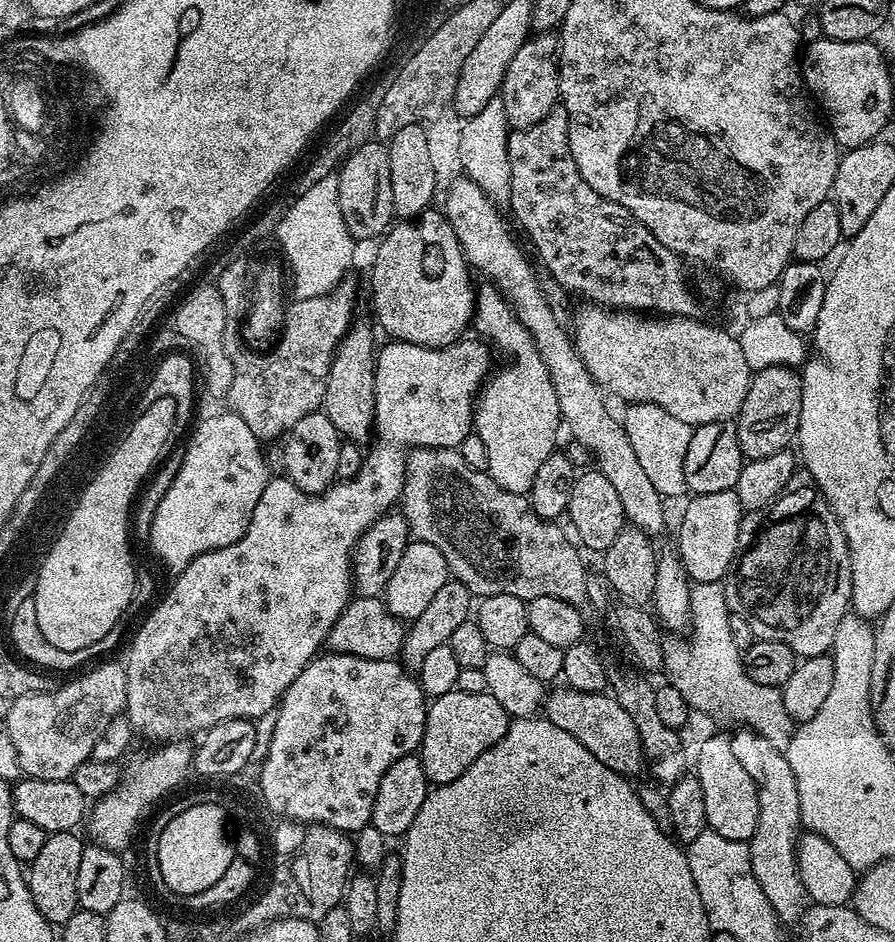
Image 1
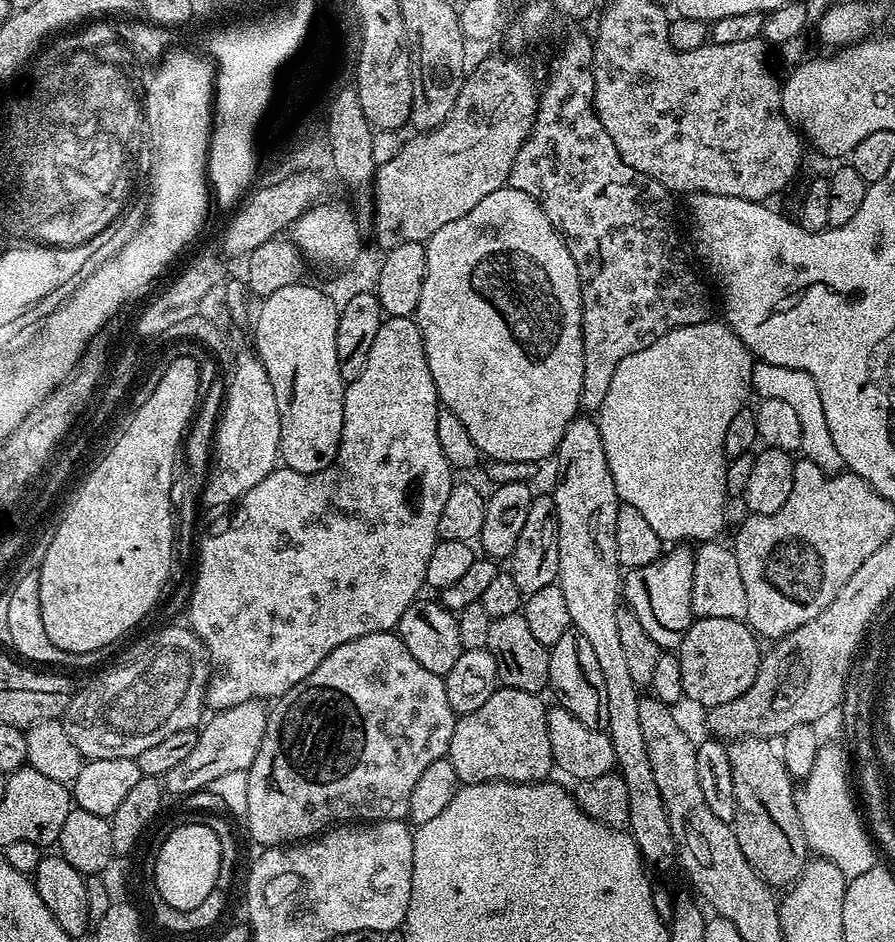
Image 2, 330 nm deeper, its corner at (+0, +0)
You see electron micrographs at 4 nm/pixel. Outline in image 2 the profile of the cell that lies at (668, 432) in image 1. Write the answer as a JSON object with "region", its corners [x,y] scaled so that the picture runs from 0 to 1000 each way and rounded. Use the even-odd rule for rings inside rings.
{"region":[[[792,338],[762,346],[745,352],[731,367],[722,367],[722,372],[713,372],[713,376],[704,376],[695,380],[695,384],[688,386],[686,401],[682,401],[682,414],[677,414],[677,423],[673,427],[668,438],[668,449],[673,461],[673,473],[677,478],[677,490],[682,495],[682,503],[686,503],[686,516],[696,534],[708,537],[708,541],[717,545],[722,555],[731,562],[731,567],[740,575],[796,575],[809,561],[809,538],[816,534],[816,528],[811,520],[811,499],[813,498],[813,483],[809,481],[811,473],[811,456],[820,445],[820,439],[829,435],[837,428],[836,420],[841,419],[839,395],[842,387],[842,379],[834,366],[819,355],[818,349],[804,338]]]}

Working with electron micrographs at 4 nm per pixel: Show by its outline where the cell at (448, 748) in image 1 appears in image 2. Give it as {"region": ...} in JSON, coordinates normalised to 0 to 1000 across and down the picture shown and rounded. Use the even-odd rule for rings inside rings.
{"region":[[[559,728],[552,737],[547,737],[547,742],[542,747],[534,749],[534,754],[520,756],[511,763],[507,779],[503,779],[498,806],[503,809],[503,813],[507,813],[507,822],[512,822],[515,833],[537,832],[549,828],[601,832],[613,827],[612,818],[618,818],[619,812],[615,796],[612,752],[603,742],[598,735]]]}

